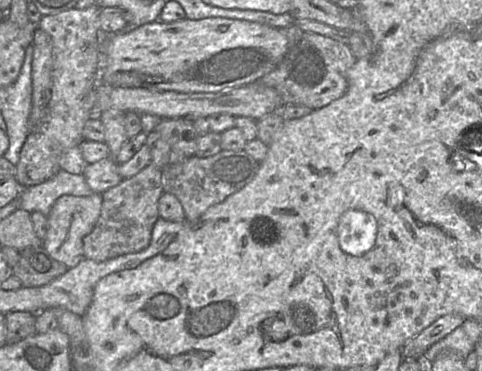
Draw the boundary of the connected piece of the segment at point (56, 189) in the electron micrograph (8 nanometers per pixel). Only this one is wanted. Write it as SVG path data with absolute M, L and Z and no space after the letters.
M60 169L53 177L35 186L22 188L18 196L19 209L41 212L48 216L54 203L63 195L90 196L93 191L83 174L71 174Z

